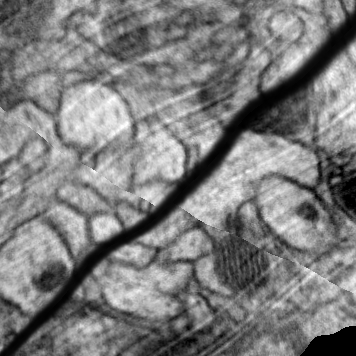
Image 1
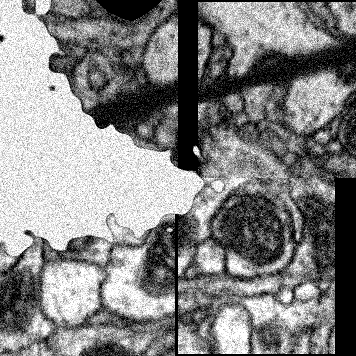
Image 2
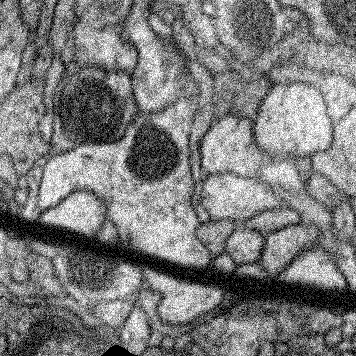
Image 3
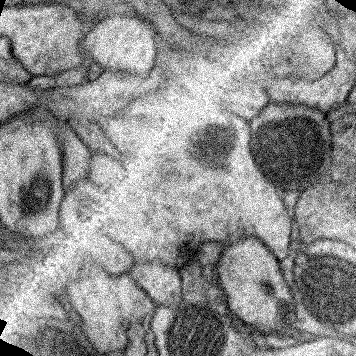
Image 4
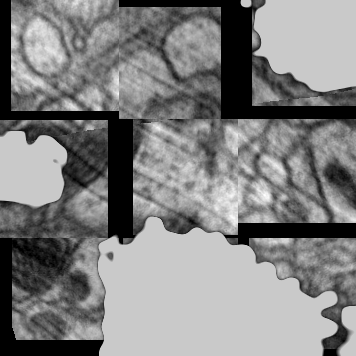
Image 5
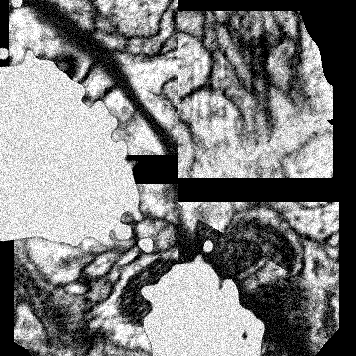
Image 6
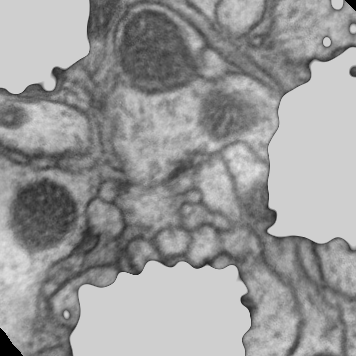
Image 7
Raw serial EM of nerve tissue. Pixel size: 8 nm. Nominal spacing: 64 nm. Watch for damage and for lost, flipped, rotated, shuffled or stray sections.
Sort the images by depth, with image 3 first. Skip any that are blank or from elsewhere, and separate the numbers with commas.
3, 1, 4, 6, 5, 7, 2

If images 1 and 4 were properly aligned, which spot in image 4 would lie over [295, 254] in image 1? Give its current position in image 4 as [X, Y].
[230, 317]

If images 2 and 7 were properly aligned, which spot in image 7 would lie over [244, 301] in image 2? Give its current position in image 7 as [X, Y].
[212, 17]

